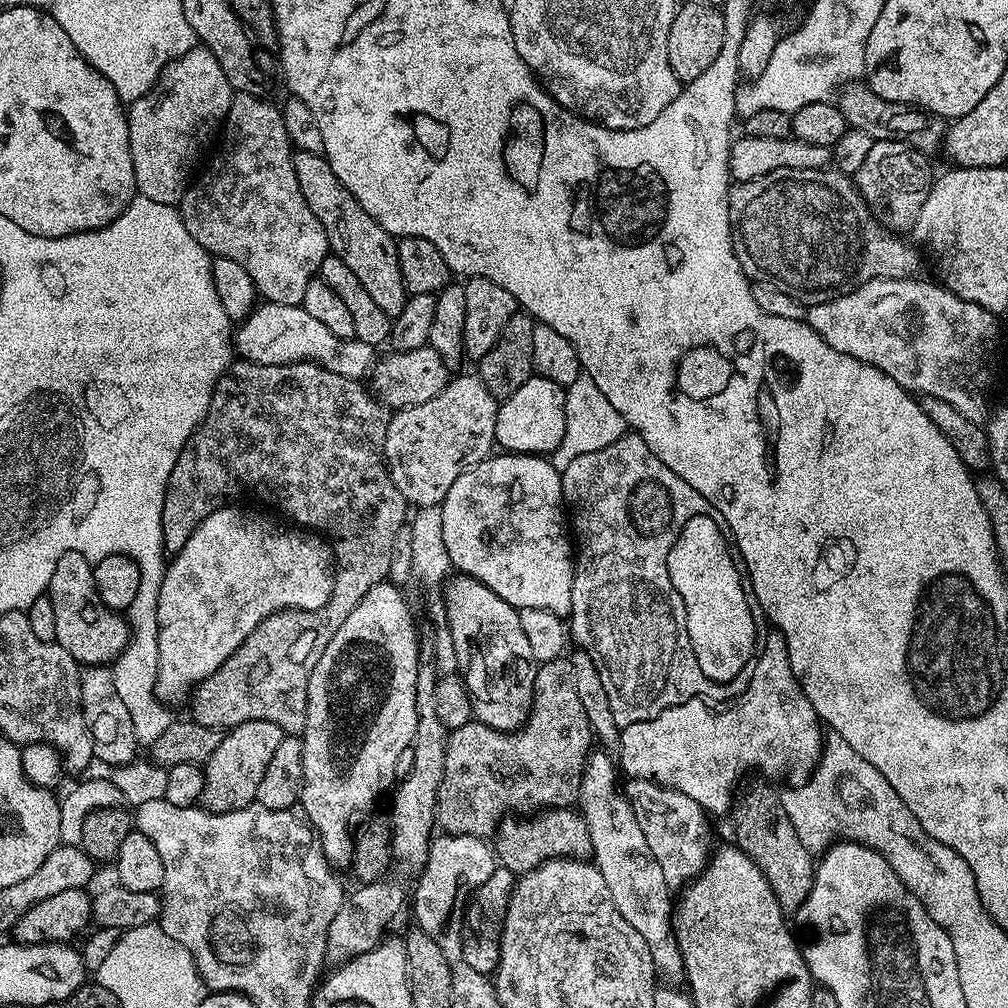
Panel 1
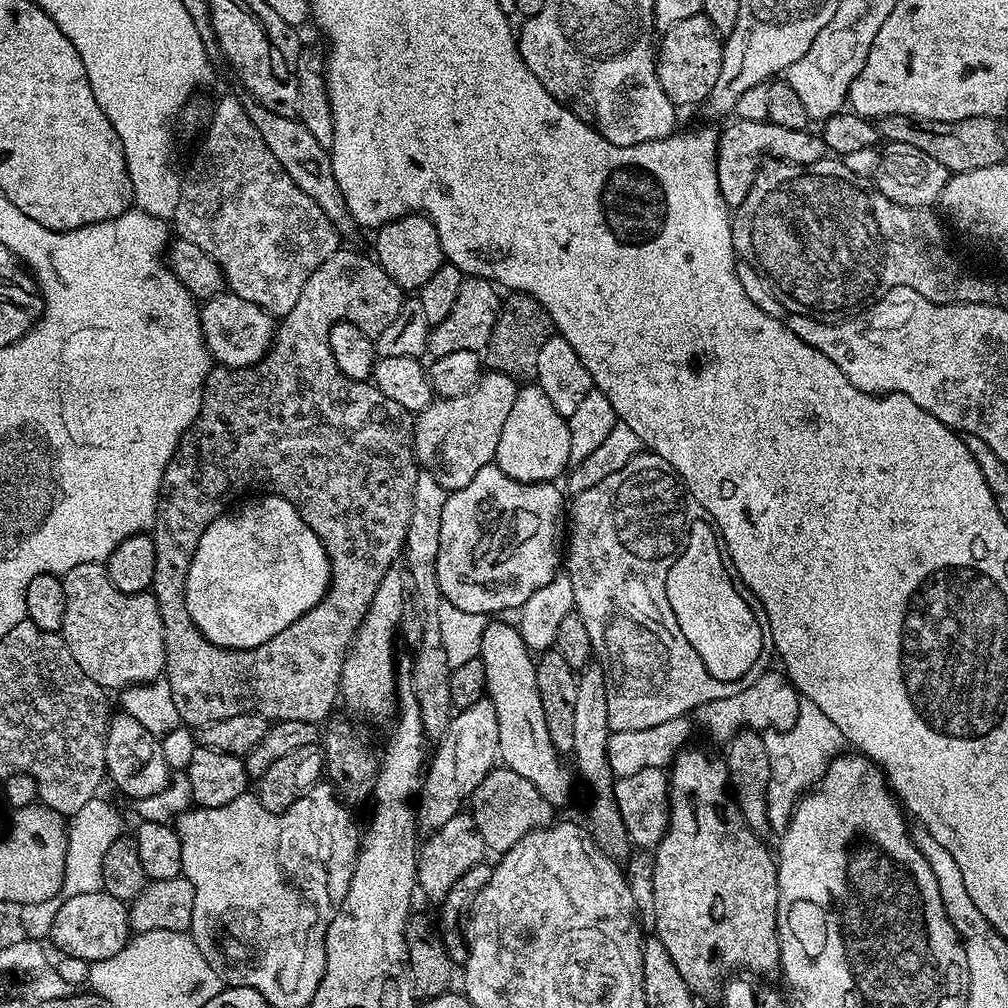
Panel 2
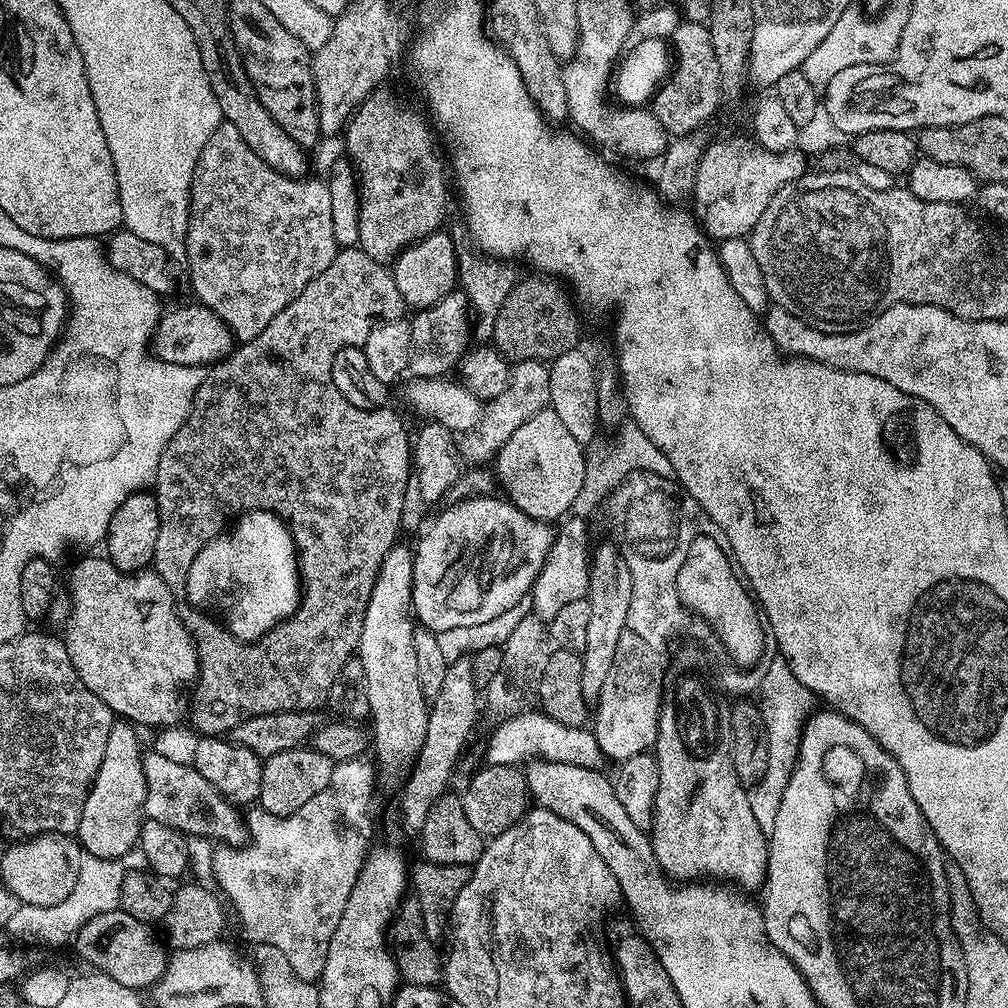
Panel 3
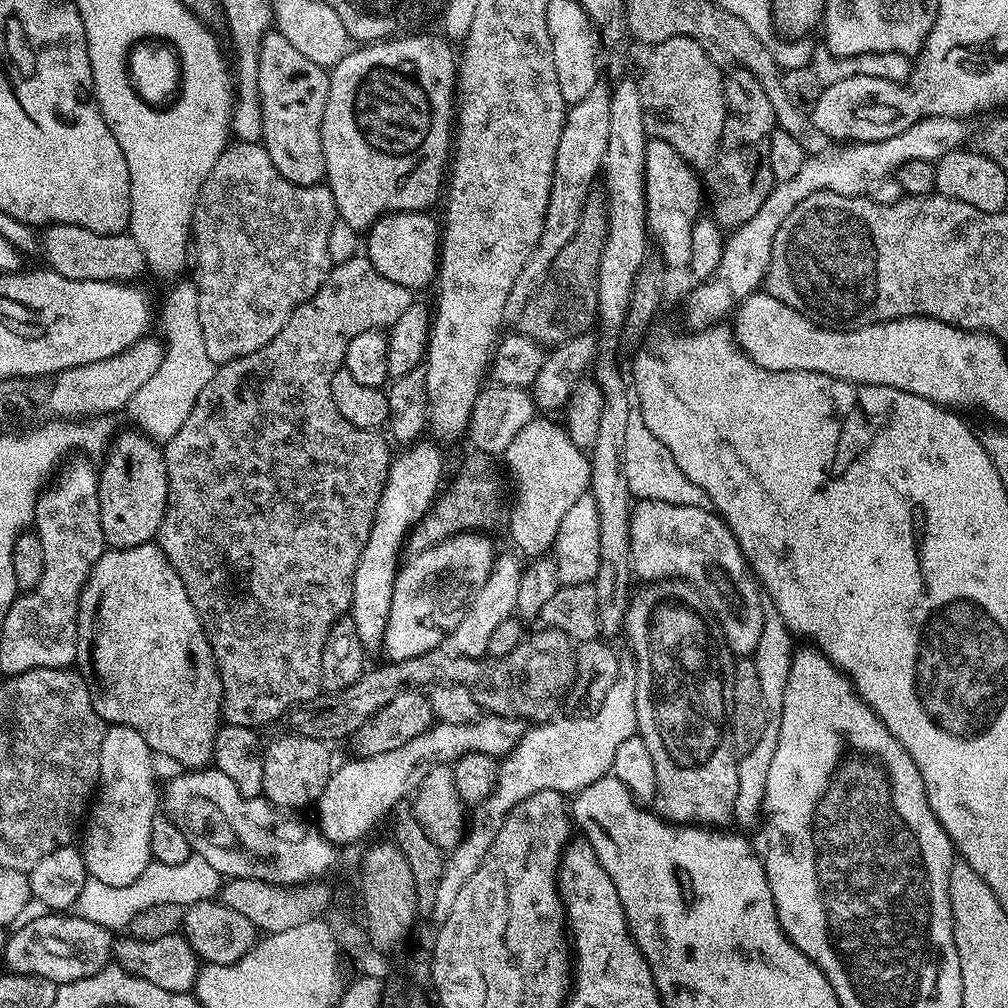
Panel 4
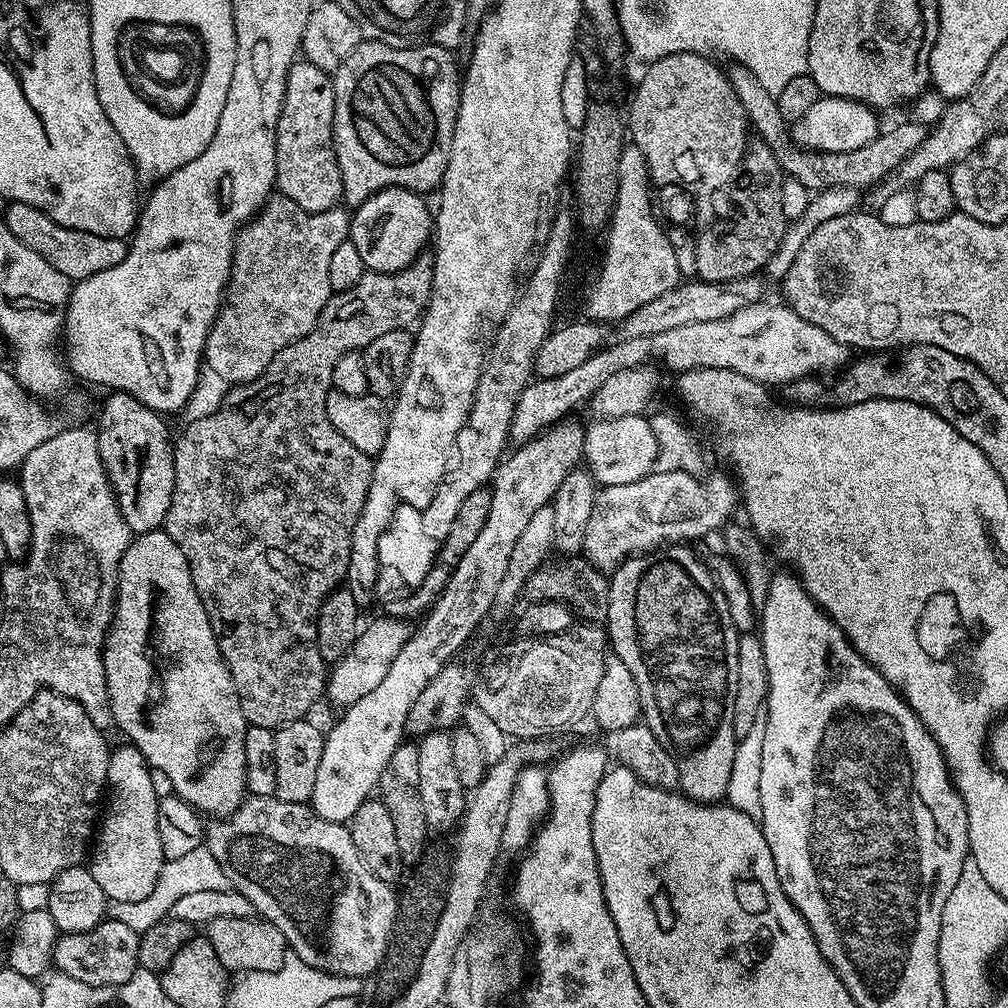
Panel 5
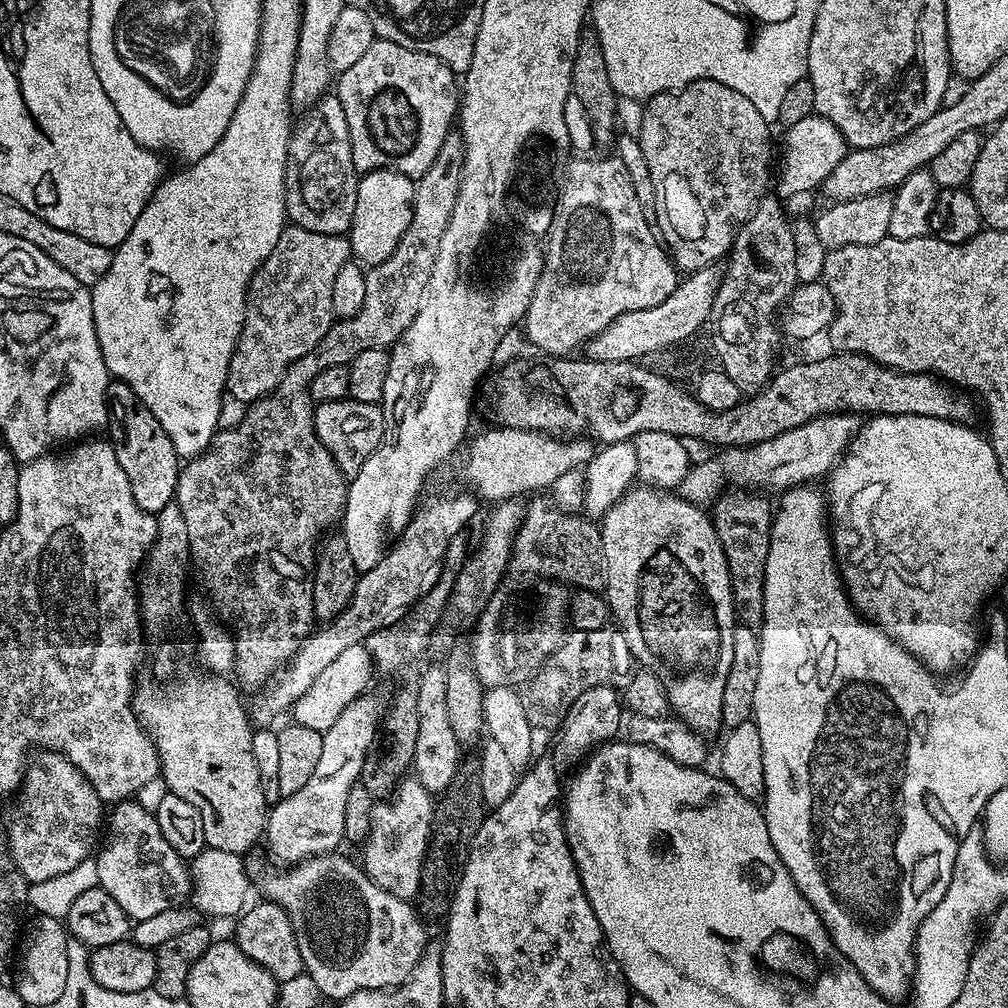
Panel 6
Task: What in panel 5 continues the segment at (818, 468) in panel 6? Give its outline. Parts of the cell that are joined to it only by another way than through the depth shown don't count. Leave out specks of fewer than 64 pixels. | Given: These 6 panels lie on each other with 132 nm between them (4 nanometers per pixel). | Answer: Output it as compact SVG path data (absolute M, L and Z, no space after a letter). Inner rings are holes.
M653 470L649 476L642 478L638 482L626 482L622 486L604 486L597 491L596 501L594 502L594 510L590 510L590 522L586 522L586 534L584 535L583 555L601 572L608 574L620 567L629 556L635 556L642 552L651 552L661 545L678 544L681 542L692 542L688 540L696 540L699 536L708 536L711 532L719 533L721 528L733 519L732 511L738 508L738 488L734 483L731 475L723 476L722 473L716 472L713 476L705 475L701 478L699 475L691 472L683 472L682 470L670 470L669 472L661 472Z

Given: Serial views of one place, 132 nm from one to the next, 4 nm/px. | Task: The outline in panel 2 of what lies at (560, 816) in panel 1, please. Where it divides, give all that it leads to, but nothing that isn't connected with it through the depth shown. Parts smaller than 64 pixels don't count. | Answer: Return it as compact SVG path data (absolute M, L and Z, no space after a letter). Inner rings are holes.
M503 766L494 767L478 782L477 788L473 790L470 797L470 806L471 804L470 814L478 826L478 834L482 834L482 842L489 853L503 854L509 852L527 832L547 828L554 820L554 816L552 816L553 804L546 802L546 798L542 798L542 794L538 794L534 782L526 782L526 778L522 778L522 774L514 774L514 770Z

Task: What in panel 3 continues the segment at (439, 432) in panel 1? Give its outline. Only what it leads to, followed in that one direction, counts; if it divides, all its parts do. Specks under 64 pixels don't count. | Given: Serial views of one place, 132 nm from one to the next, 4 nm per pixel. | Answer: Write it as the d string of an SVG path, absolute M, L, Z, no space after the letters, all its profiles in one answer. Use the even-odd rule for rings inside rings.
M518 360L512 364L510 382L502 394L483 405L479 424L467 433L462 440L462 456L465 461L473 465L483 465L486 460L491 461L500 451L507 439L524 422L547 409L550 405L550 367L542 360Z

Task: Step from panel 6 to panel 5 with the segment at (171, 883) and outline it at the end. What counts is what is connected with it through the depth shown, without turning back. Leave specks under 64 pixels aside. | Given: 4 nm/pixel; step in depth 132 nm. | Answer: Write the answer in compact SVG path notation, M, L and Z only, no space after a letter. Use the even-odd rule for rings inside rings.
M131 746L111 749L108 757L106 803L103 805L102 819L98 824L98 835L90 852L90 871L94 882L102 886L105 897L118 904L142 902L142 898L146 898L146 894L154 890L154 882L158 882L158 874L164 865L162 838L158 838L158 791L156 792L152 776L154 777L153 769L149 768L138 749Z

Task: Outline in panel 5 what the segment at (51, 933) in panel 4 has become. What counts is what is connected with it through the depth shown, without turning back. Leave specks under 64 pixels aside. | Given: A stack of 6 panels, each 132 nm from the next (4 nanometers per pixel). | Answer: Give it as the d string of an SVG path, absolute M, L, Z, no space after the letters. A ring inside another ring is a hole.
M111 918L101 920L94 930L85 932L65 932L57 935L56 944L53 946L52 964L55 971L62 976L69 976L78 982L86 982L90 986L118 986L126 982L140 968L138 962L138 946L140 945L140 933L130 930L126 922L118 922Z

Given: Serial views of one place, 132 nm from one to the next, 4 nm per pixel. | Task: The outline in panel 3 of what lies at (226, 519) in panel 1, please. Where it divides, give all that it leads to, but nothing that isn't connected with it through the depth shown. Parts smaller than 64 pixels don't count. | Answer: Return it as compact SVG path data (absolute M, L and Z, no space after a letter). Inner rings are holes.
M261 508L245 512L231 527L198 550L184 583L183 595L197 609L212 614L220 611L219 619L237 640L259 640L275 624L293 616L302 599L296 543L288 533L288 525Z

